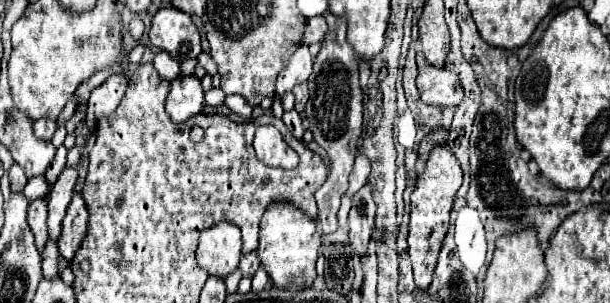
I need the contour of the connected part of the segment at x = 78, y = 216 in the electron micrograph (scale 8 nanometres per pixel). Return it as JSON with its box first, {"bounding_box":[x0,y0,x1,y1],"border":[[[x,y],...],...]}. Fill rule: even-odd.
{"bounding_box":[57,192,89,262],"border":[[[75,192],[67,206],[67,214],[61,224],[61,238],[57,244],[59,254],[67,262],[71,262],[75,252],[81,248],[83,238],[87,236],[87,228],[89,228],[89,212],[87,212],[83,196],[79,192]]]}

